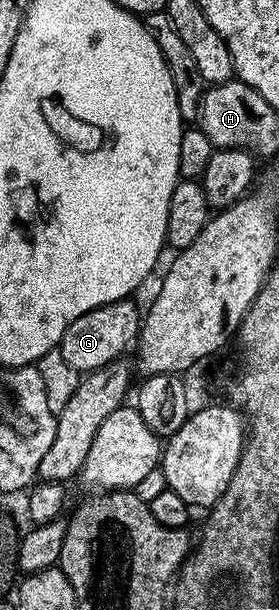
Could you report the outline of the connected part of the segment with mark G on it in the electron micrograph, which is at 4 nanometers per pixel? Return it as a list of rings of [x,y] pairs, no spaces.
[[[132,300],[123,302],[111,302],[105,306],[99,306],[96,310],[86,312],[86,316],[78,316],[70,328],[62,336],[58,349],[63,360],[79,372],[91,372],[100,370],[103,366],[117,361],[124,349],[131,347],[137,341],[142,321],[141,311],[136,311]]]

